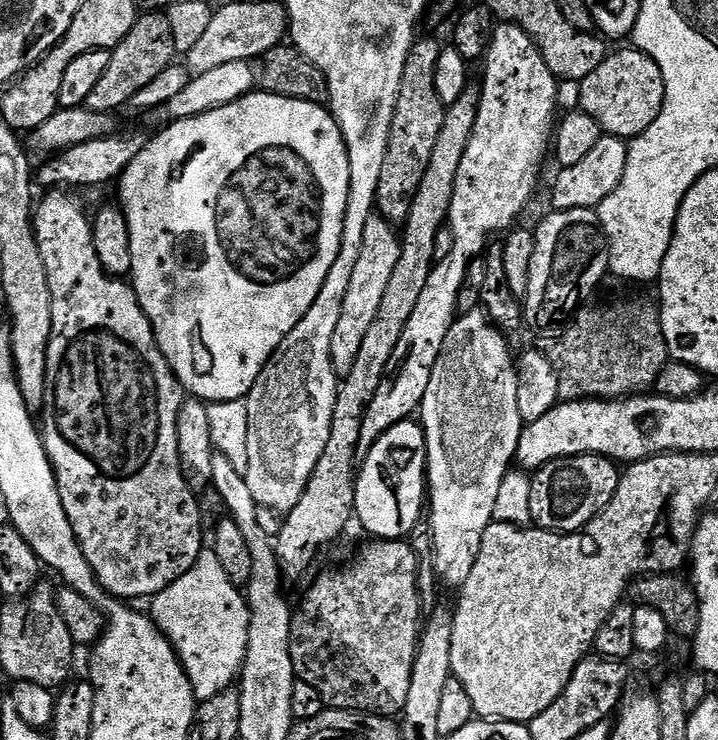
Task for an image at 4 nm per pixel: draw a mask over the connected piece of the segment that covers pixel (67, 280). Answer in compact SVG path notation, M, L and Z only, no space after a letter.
M52 190L47 193L44 201L37 203L34 208L34 227L38 250L42 254L42 262L46 266L46 278L52 295L52 337L48 342L48 377L44 391L44 428L42 424L42 439L44 452L48 461L52 463L52 470L56 474L58 494L62 498L62 506L66 510L66 518L80 544L86 562L96 575L98 583L104 591L113 598L124 602L136 602L139 596L151 598L166 590L170 584L178 579L186 570L196 565L202 549L206 544L206 536L200 533L202 517L197 497L188 488L180 469L178 438L176 437L176 416L182 403L182 385L176 379L168 361L164 359L160 348L156 345L156 338L152 334L152 324L149 323L136 294L123 279L109 276L99 264L92 242L92 223L90 216L84 213L84 208L75 200L73 193L68 190Z

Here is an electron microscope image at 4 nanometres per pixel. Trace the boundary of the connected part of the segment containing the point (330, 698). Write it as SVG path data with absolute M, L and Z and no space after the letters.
M373 539L360 552L360 557L349 568L341 572L324 572L308 588L300 609L296 608L292 618L292 629L289 632L289 652L293 659L295 679L306 682L322 694L325 705L332 710L347 710L350 712L367 712L385 718L395 717L404 711L406 693L410 691L410 674L414 670L416 647L420 645L422 631L422 615L420 616L420 592L416 587L420 584L420 564L416 561L416 552L404 540Z

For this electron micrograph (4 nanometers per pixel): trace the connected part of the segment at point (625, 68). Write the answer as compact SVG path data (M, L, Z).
M632 46L606 55L601 65L579 82L578 89L579 111L590 114L607 135L618 136L625 142L631 141L633 136L641 136L664 105L662 70L658 70L645 52Z

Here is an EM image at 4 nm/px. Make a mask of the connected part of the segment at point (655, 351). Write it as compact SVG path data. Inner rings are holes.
M655 299L652 300L620 300L616 304L616 308L612 308L604 316L604 321L599 324L596 320L584 320L580 325L569 323L567 326L561 327L557 336L552 336L548 340L548 345L542 348L545 358L556 368L558 390L560 391L559 399L566 400L619 400L638 394L647 393L649 390L655 389L658 374L662 374L662 370L670 363L668 347L666 346L666 338L662 334L662 322L660 321L660 305Z

